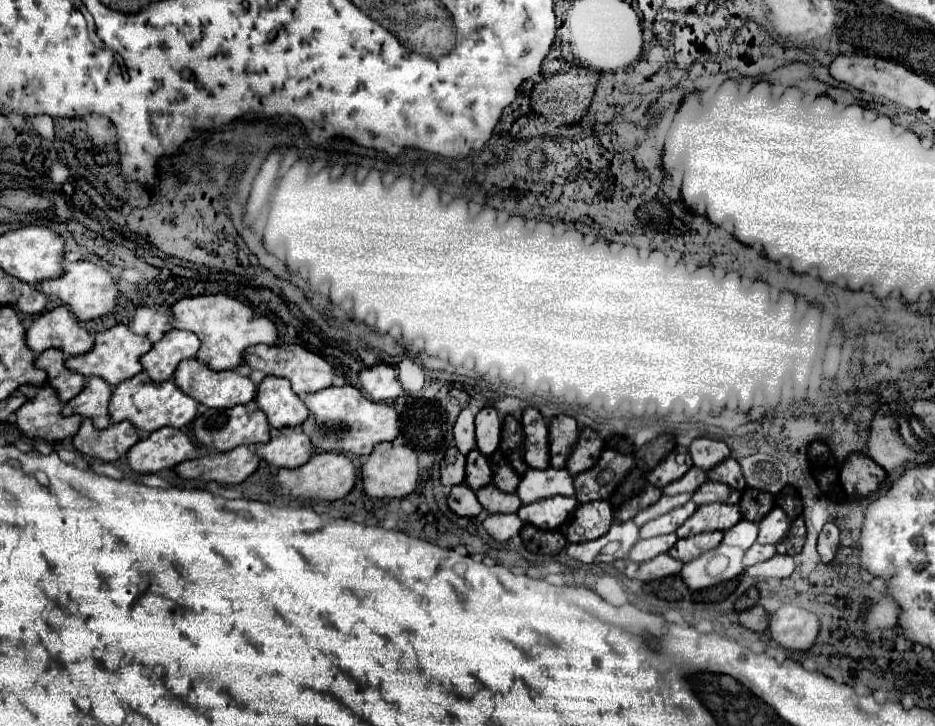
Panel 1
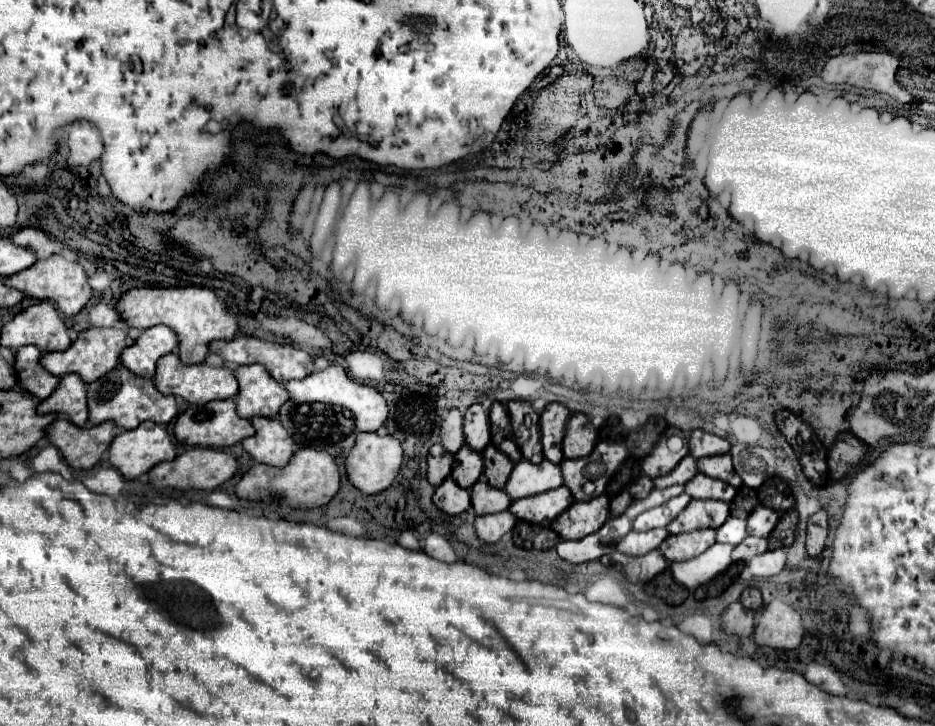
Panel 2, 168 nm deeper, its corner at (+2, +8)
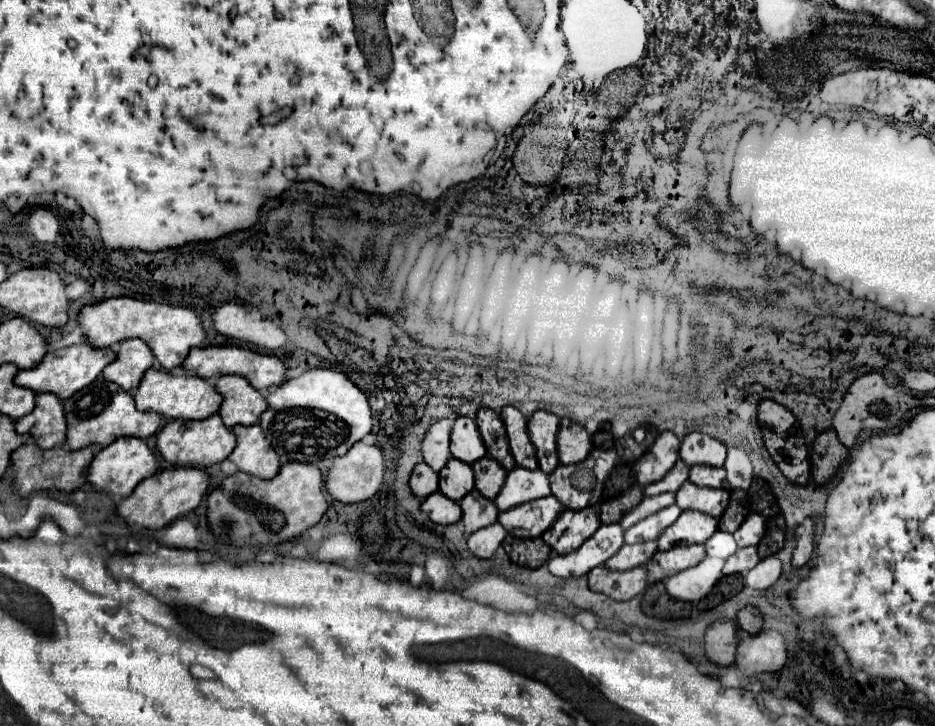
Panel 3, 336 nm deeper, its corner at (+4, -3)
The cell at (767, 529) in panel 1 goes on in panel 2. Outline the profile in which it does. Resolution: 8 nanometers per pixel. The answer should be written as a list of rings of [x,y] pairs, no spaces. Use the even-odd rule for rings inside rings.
[[[756,506],[748,518],[748,534],[758,538],[768,538],[776,522],[778,522],[778,514],[774,510],[766,512],[766,506]]]

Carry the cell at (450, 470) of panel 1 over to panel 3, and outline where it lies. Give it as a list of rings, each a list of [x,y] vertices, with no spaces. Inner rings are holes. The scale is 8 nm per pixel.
[[[418,463],[410,475],[410,489],[416,497],[424,499],[432,493],[438,491],[438,475],[426,465],[426,463]]]

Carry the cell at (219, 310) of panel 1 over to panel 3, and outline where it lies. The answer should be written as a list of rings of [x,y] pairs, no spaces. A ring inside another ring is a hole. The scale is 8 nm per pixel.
[[[112,297],[96,305],[86,305],[78,313],[78,325],[92,347],[114,347],[124,339],[142,339],[164,369],[180,367],[192,347],[204,345],[204,329],[200,317],[186,307],[170,307],[158,303],[136,301],[132,297]]]

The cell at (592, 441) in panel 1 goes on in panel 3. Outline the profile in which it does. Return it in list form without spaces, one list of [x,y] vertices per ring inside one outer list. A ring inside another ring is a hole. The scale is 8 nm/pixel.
[[[568,417],[560,421],[556,445],[558,445],[558,459],[562,465],[580,463],[584,457],[588,457],[592,449],[592,441],[586,429],[580,423],[570,421]]]

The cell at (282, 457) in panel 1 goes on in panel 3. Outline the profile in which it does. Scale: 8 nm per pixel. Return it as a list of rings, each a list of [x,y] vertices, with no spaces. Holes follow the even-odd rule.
[[[236,425],[232,427],[232,433],[236,435],[236,447],[228,459],[238,467],[238,471],[256,475],[260,479],[276,477],[276,471],[280,469],[280,459],[276,451],[272,451],[270,443],[264,439],[260,425]]]

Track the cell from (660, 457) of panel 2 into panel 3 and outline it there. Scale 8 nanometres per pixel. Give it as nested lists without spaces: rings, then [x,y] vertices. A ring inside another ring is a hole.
[[[662,431],[654,445],[634,463],[634,473],[642,487],[658,481],[672,469],[678,459],[678,445],[680,441],[672,431]]]

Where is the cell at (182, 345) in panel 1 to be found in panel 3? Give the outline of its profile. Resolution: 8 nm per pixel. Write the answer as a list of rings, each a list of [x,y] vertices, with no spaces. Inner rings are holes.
[[[126,339],[120,343],[116,351],[116,359],[102,371],[102,377],[118,383],[124,391],[136,393],[140,379],[146,369],[152,367],[152,351],[140,339]]]

